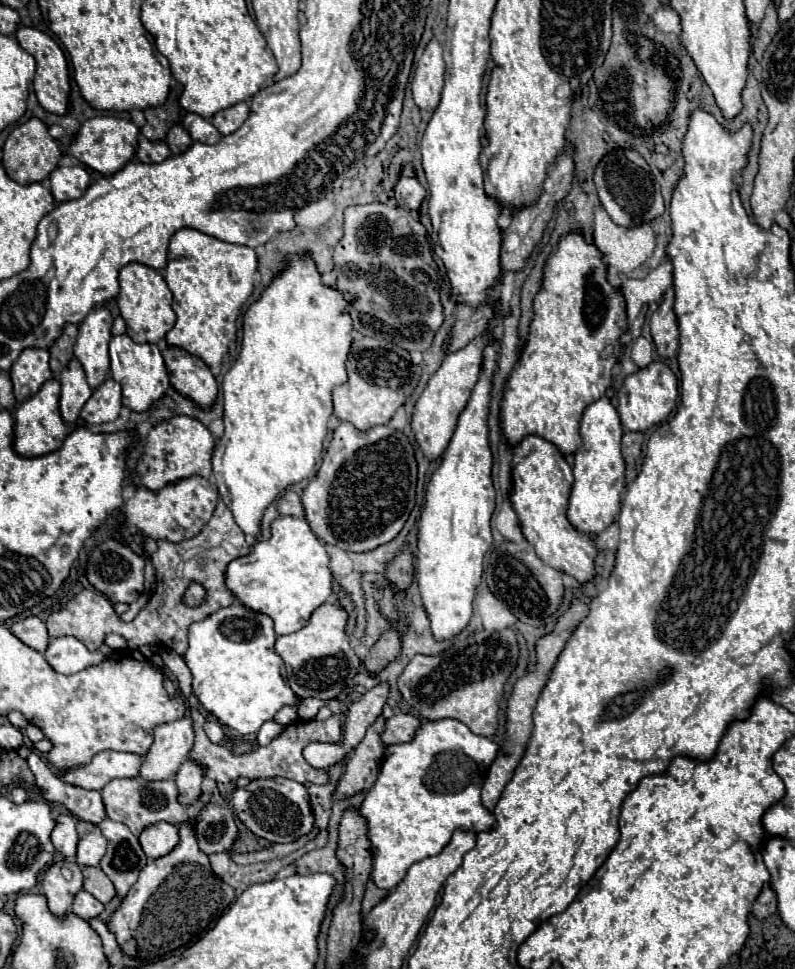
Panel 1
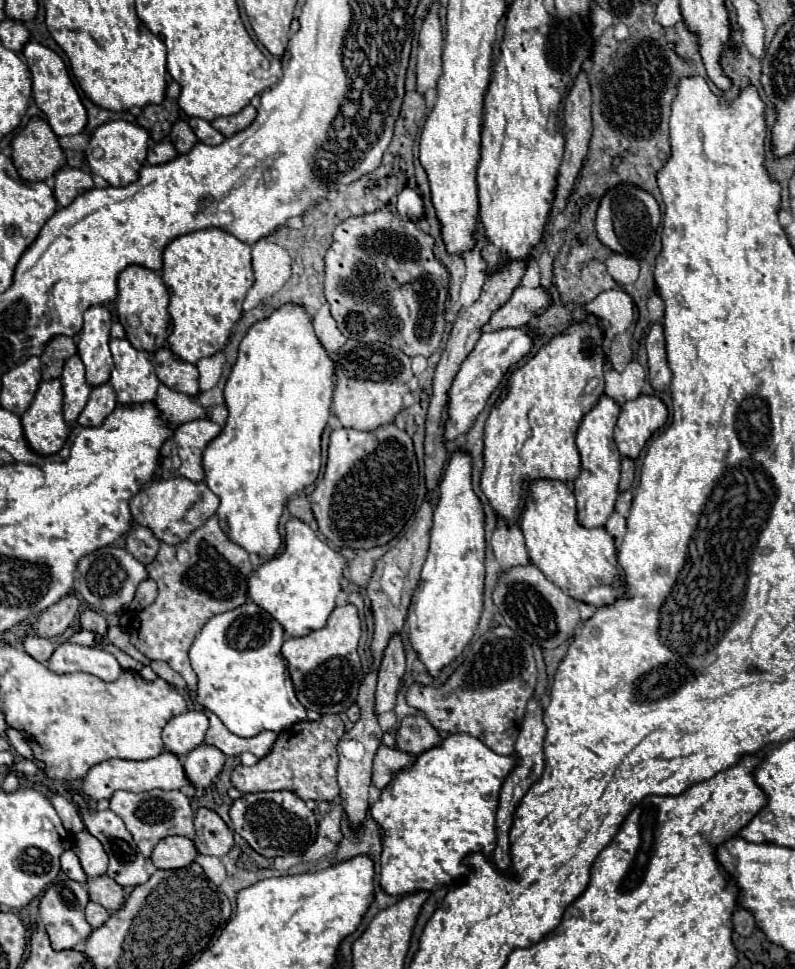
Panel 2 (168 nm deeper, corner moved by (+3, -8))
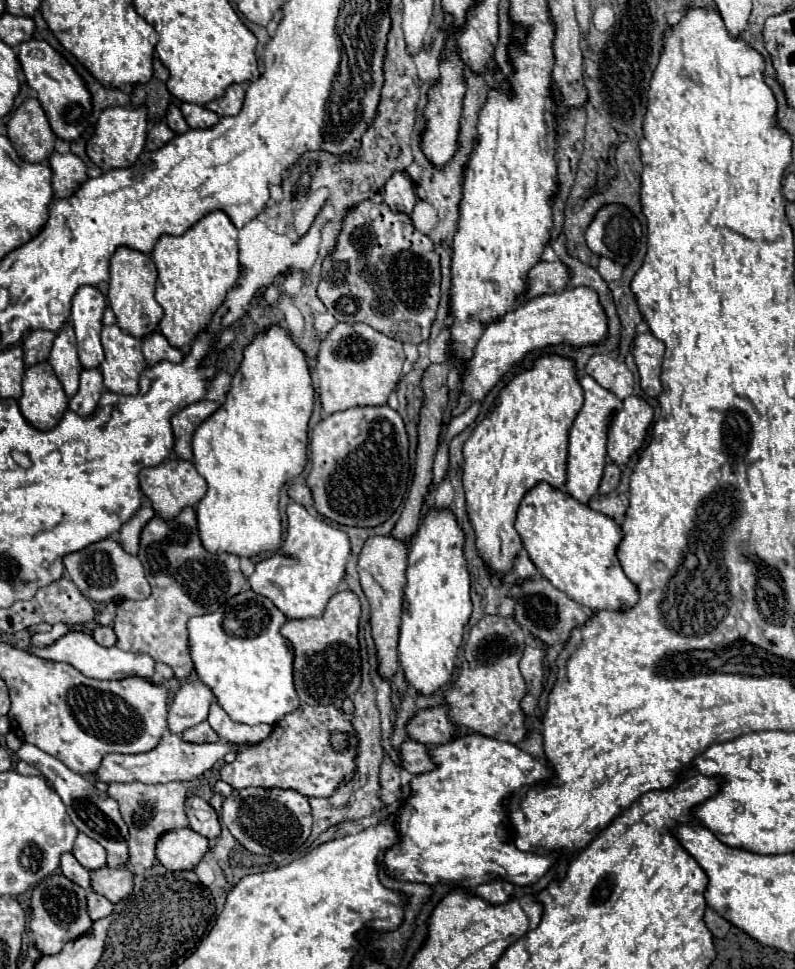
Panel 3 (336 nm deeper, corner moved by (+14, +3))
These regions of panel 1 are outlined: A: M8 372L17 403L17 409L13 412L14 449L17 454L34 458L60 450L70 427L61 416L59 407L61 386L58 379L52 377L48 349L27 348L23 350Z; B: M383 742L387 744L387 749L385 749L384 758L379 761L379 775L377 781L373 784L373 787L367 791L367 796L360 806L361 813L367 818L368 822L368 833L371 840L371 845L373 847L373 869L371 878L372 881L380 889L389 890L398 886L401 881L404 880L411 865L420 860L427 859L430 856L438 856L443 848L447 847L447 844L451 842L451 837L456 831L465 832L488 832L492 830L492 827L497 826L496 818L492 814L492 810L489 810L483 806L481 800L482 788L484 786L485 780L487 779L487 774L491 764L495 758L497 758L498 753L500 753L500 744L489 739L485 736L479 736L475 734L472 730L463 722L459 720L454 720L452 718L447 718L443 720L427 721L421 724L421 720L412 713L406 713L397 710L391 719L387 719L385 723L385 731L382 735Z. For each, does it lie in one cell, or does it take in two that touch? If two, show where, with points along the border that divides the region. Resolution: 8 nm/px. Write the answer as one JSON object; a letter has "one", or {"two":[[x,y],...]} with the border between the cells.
{"A":{"two":[[52,377],[33,395],[30,395],[17,405]]},"B":{"two":[[422,724],[412,739],[402,743],[394,743],[388,747]]}}

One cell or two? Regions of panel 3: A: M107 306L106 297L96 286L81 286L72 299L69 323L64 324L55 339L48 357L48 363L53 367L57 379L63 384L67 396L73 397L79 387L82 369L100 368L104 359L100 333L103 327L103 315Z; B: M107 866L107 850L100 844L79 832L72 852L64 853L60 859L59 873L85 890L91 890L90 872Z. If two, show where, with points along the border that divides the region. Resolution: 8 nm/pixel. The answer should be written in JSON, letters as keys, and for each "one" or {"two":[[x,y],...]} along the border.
{"A":{"two":[[69,323],[72,326],[76,340],[78,361],[83,368]]},"B":{"two":[[72,852],[72,856],[89,872]]}}

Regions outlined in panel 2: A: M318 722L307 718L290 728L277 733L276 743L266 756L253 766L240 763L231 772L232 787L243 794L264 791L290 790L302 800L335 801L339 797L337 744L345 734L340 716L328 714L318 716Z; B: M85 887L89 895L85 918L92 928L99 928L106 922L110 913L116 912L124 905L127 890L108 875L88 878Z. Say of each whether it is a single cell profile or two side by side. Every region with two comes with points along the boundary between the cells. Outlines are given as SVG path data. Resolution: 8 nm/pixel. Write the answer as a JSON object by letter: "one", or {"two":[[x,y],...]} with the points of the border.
{"A":"one","B":{"two":[[89,901],[99,903],[109,913]]}}

